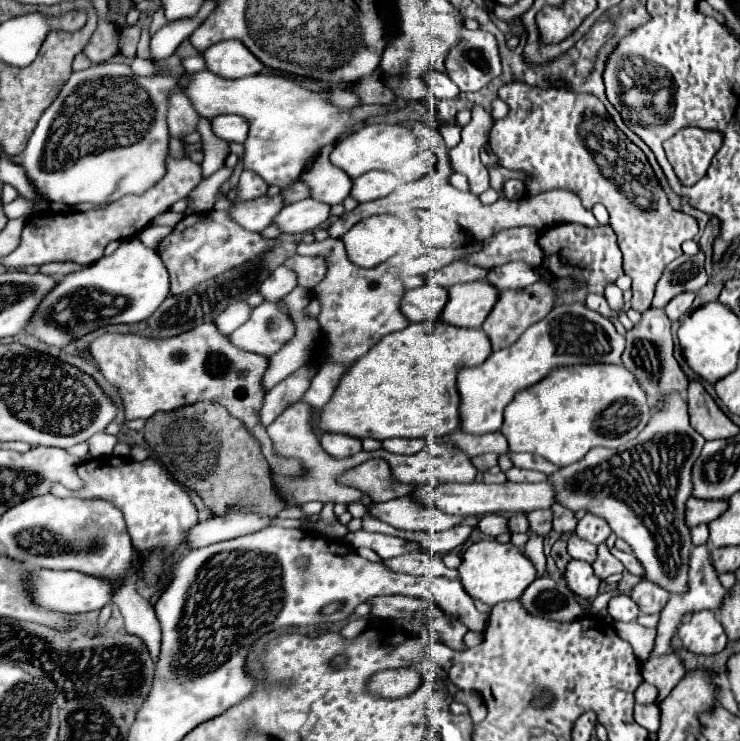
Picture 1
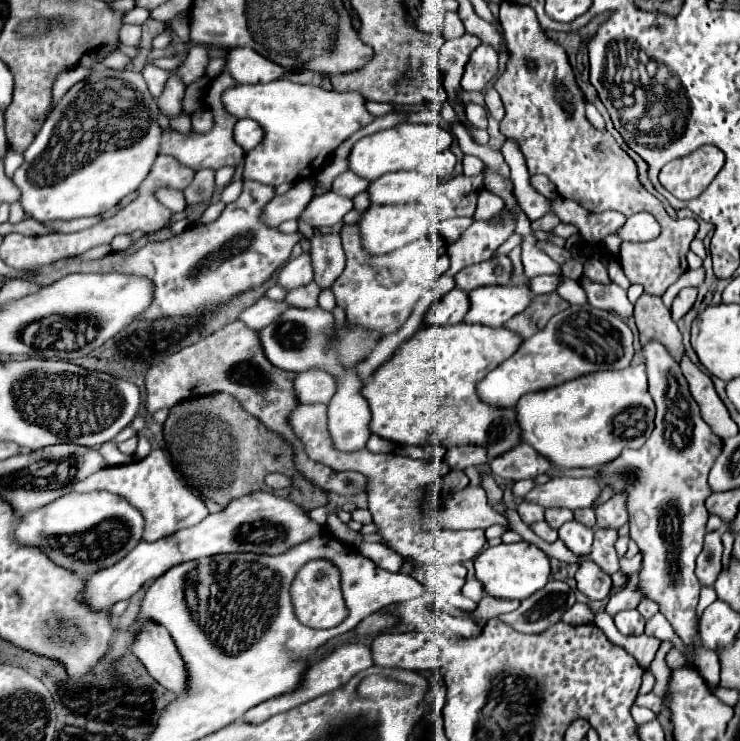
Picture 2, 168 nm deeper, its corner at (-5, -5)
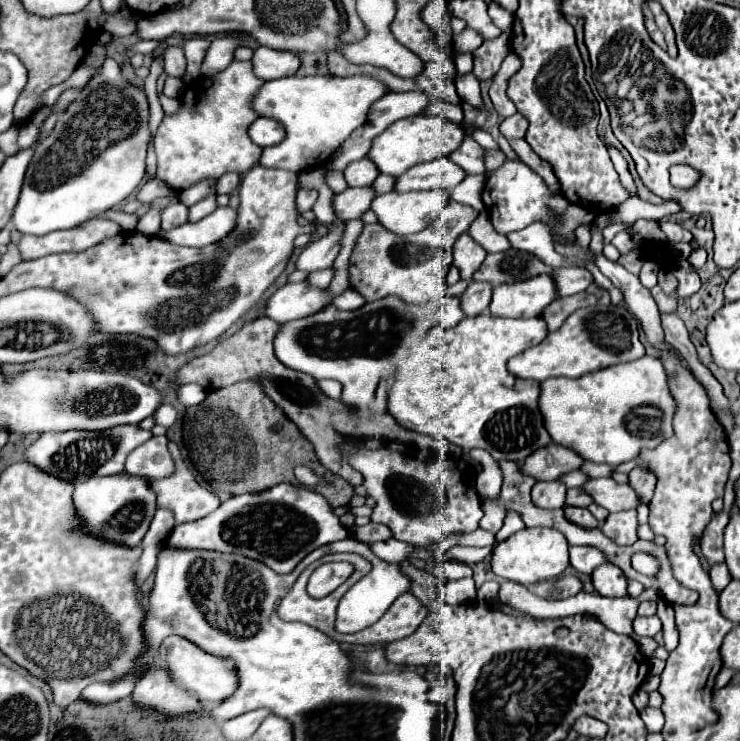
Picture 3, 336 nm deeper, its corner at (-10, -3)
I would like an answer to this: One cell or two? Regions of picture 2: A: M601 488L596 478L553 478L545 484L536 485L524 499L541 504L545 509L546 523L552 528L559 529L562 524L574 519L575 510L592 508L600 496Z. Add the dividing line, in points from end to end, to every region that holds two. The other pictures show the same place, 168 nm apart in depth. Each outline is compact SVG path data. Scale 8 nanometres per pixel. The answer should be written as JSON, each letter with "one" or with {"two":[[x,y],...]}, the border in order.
{"A":{"two":[[545,509],[548,507],[565,507],[573,511]]}}

